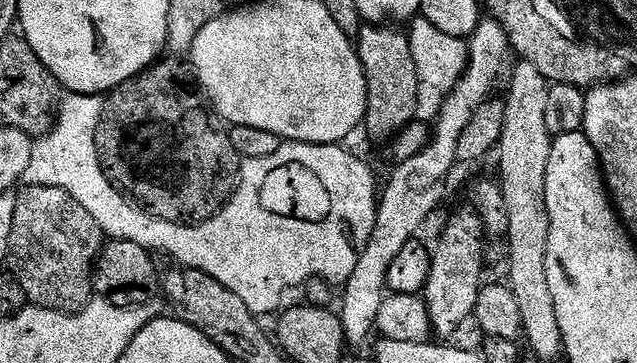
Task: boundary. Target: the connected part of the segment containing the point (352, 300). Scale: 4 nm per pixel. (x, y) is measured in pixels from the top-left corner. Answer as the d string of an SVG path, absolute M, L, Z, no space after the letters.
M492 17L482 18L481 23L468 40L469 58L461 80L454 91L442 103L442 109L431 127L431 138L421 153L415 153L411 161L403 161L392 168L389 180L384 180L383 190L379 195L375 229L367 249L355 265L355 273L343 285L345 296L341 299L339 314L346 344L361 343L369 334L374 334L379 305L383 305L387 288L387 273L395 262L395 257L403 253L407 241L418 238L421 226L433 215L433 210L445 199L445 190L449 187L449 174L453 166L458 166L457 149L463 129L471 125L473 111L479 109L490 98L493 79L501 75L501 66L505 63L505 54L510 54L509 38L501 24Z

